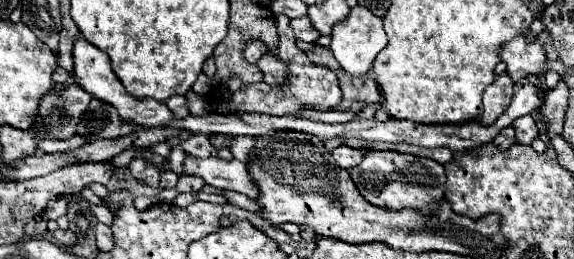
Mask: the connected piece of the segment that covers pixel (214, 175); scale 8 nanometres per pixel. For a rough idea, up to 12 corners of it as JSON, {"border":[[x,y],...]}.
{"border":[[185,158],[185,174],[209,186],[259,198],[239,160]]}

